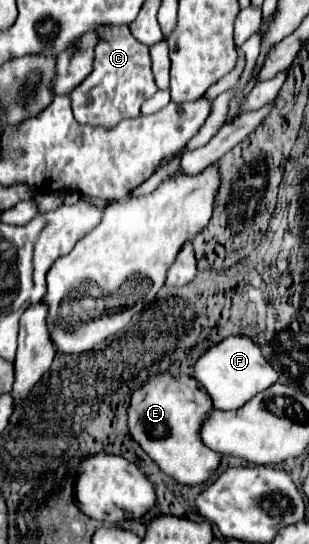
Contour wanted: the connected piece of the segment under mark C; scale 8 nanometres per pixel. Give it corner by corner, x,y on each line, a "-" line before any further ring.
107,28
107,32
99,34
103,42
99,42
95,48
93,72
87,76
87,82
71,92
73,116
79,124
113,128
121,120
139,116
141,104
157,92
157,86
151,74
149,48
137,42
129,28

